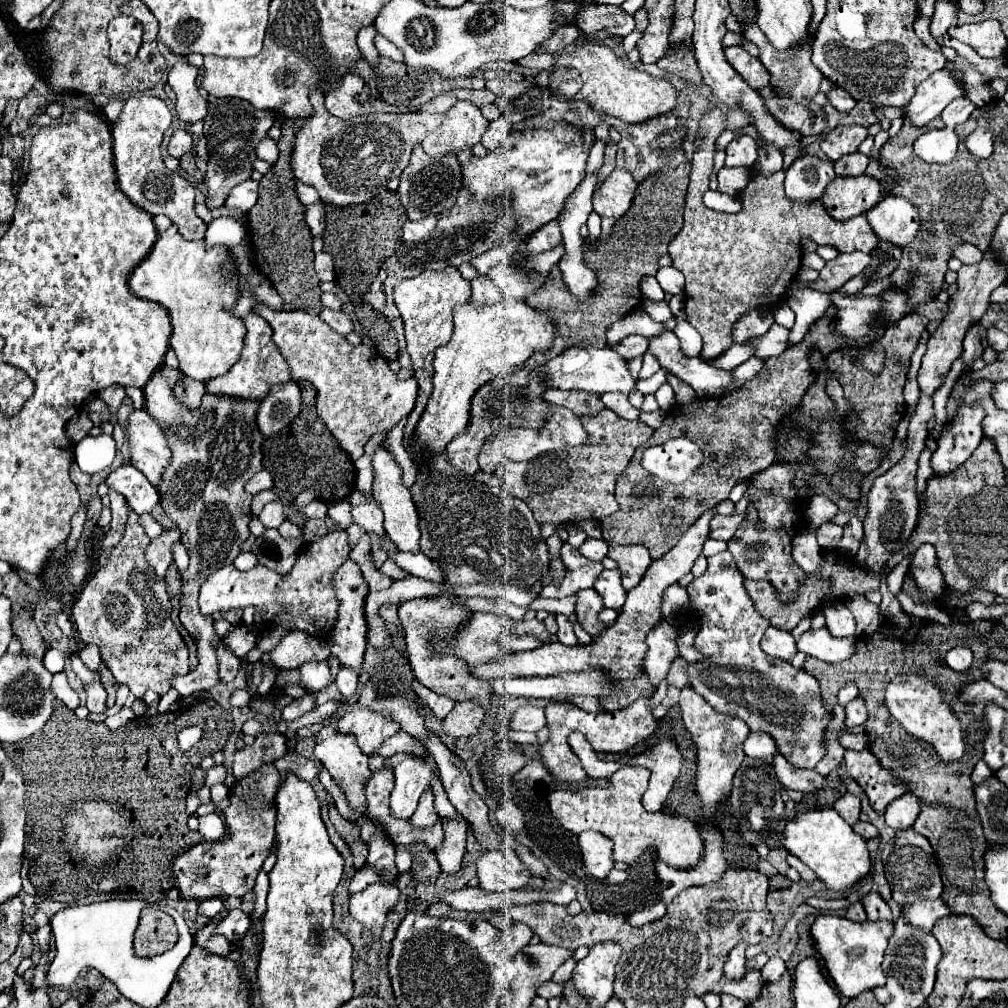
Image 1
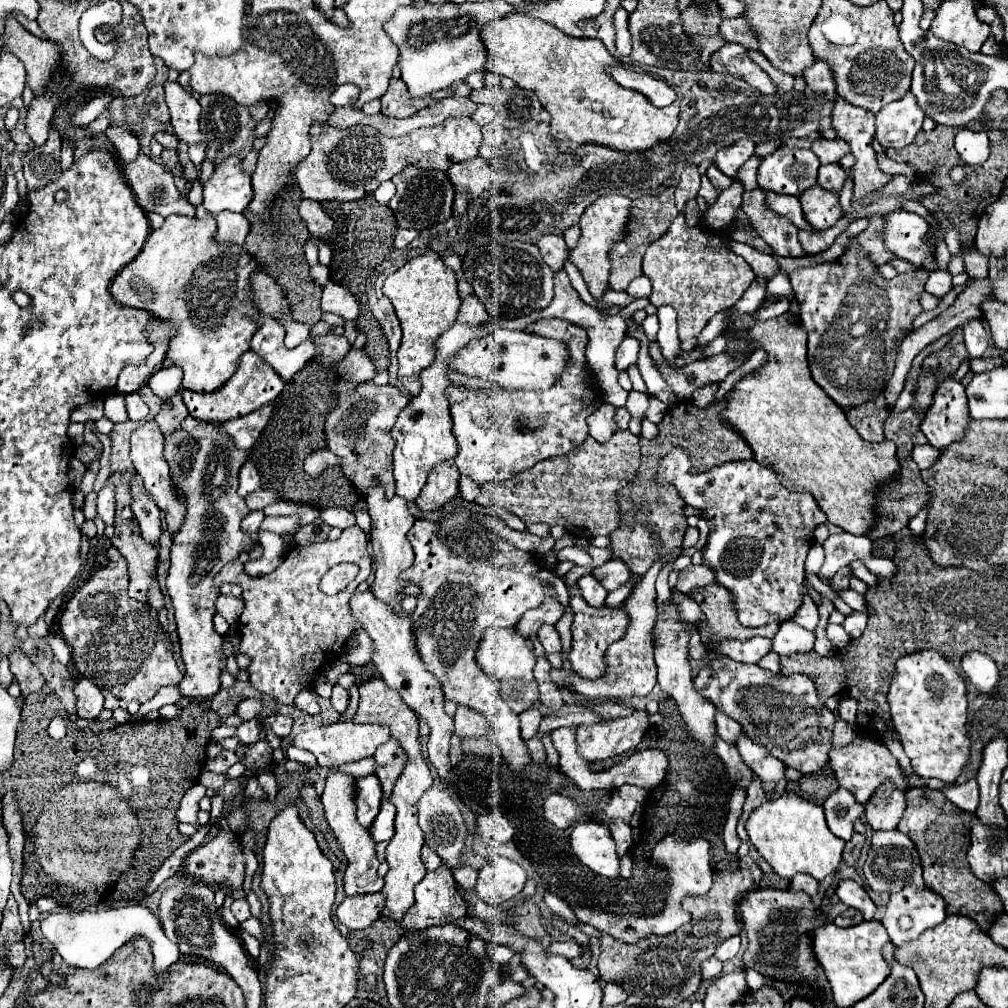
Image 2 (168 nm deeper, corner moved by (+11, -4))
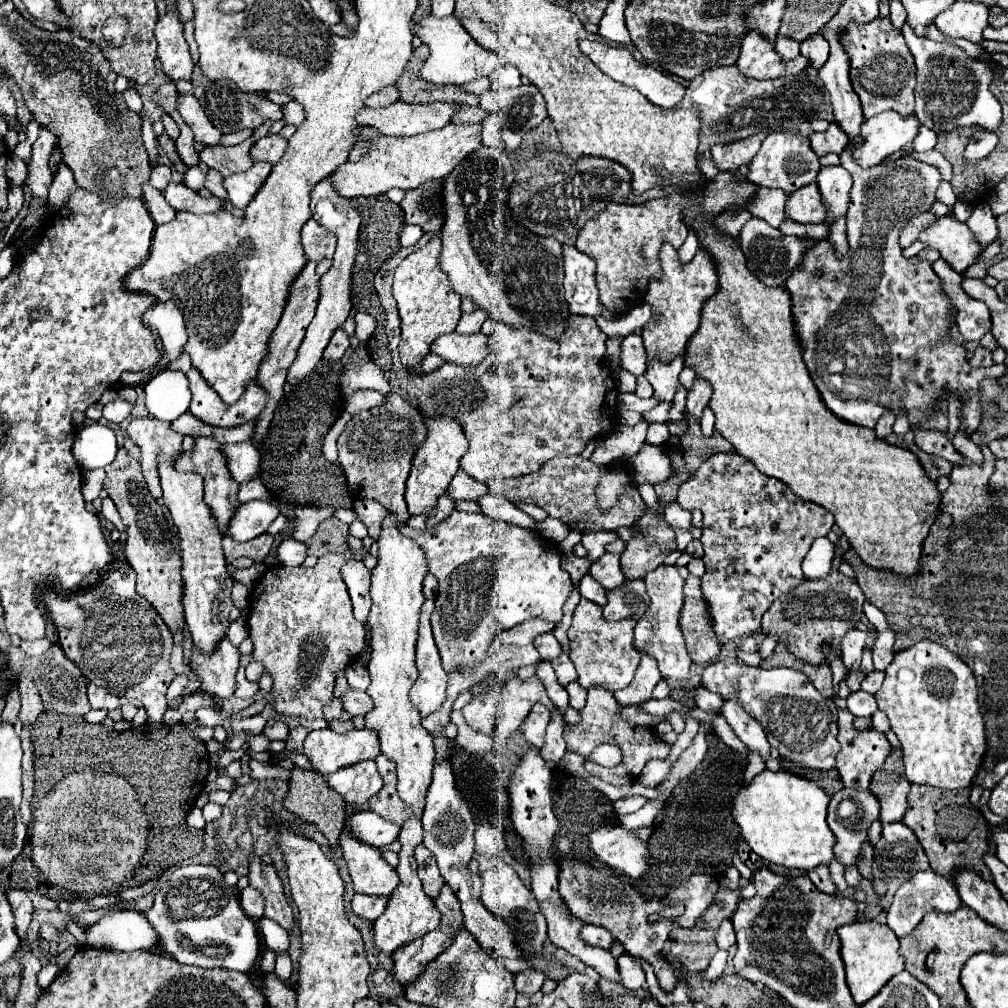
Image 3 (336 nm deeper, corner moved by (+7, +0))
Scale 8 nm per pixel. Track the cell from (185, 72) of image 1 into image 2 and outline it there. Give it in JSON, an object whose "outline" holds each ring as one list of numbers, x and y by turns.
{"outline":[[166,81,164,91,172,115,170,123,178,139,186,143,198,143,198,141,204,143,204,137,200,135,198,129,198,113,200,113,198,99,194,99,188,91,184,91,178,81]]}

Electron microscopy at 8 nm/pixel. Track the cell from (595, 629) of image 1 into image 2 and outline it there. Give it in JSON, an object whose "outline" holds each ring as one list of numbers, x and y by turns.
{"outline":[[574,595,570,599,570,607,574,611,574,623,572,623,572,651,570,651,570,663,572,669,582,677,600,677,604,673,604,651,612,641,618,641,628,625,628,615,624,611,612,611,606,607,590,607,584,597]]}

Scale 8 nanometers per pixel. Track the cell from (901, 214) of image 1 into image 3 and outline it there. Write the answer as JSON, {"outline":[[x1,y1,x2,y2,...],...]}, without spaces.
{"outline":[[940,217,920,235,920,239,928,247,938,249,942,259,946,259,958,273,964,273,982,255,982,247,978,245,974,233,966,223,960,223,954,217]]}

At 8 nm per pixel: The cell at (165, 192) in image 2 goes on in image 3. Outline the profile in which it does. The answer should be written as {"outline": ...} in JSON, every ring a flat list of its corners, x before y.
{"outline":[[170,183,164,191,164,199,176,211,190,211,190,213,216,213,222,209,222,201,216,197,200,197,196,191,182,183]]}

